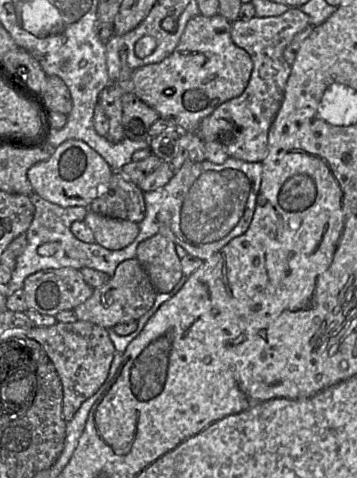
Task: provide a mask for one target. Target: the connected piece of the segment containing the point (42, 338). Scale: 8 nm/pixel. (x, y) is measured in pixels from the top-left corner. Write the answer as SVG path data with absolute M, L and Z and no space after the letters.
M84 321L58 322L50 327L33 327L26 336L39 343L52 361L63 388L63 419L69 422L80 406L107 380L116 353L108 329Z

